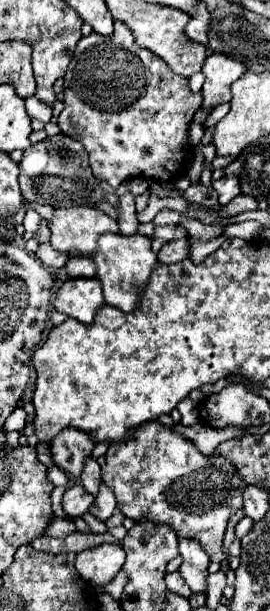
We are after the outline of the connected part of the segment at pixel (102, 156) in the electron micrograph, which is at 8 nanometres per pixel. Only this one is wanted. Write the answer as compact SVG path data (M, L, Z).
M114 21L114 33L110 37L90 33L78 41L64 75L64 97L58 127L64 135L74 137L84 145L90 155L90 169L96 177L118 187L124 179L132 177L154 177L156 181L166 183L186 175L192 159L192 145L186 141L186 131L194 113L200 109L202 97L200 93L192 93L188 79L174 73L158 55L138 47L126 23Z

